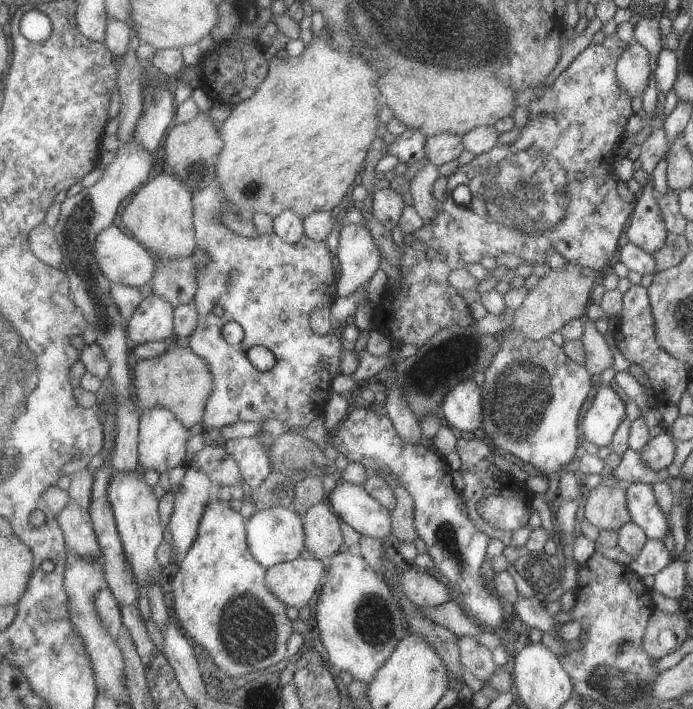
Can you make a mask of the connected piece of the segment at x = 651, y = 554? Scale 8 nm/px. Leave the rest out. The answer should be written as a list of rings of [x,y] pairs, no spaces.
[[[648,539],[636,558],[629,562],[629,570],[639,579],[657,575],[671,562],[671,556],[665,547],[660,540]]]

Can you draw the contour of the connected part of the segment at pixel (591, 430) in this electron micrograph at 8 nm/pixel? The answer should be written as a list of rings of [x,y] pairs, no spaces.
[[[609,385],[601,386],[597,390],[582,421],[582,430],[587,442],[597,448],[610,447],[617,427],[626,419],[623,400]]]

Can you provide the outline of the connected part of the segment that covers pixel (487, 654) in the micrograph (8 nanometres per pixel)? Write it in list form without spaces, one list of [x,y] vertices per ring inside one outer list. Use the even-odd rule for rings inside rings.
[[[473,636],[459,637],[459,652],[467,671],[484,683],[489,682],[497,668],[493,662],[493,652]]]

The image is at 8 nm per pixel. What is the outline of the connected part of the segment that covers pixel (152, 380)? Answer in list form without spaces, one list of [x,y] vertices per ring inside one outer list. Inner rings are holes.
[[[184,341],[167,350],[165,354],[151,359],[138,359],[135,367],[134,384],[137,389],[137,399],[143,411],[151,410],[153,406],[165,406],[175,412],[175,416],[187,426],[203,423],[207,404],[211,394],[215,392],[215,376],[201,356]]]

